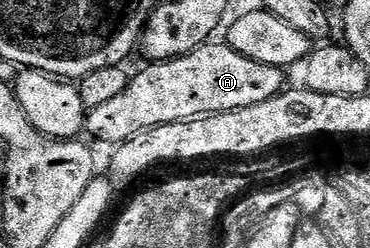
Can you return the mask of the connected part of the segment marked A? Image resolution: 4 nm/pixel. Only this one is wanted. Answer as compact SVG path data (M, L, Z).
M204 44L188 55L171 61L143 64L143 69L131 76L123 94L116 95L116 99L110 100L109 103L100 103L100 107L87 112L85 132L91 133L98 141L107 141L110 147L117 147L122 142L140 135L140 131L148 131L164 123L192 121L195 117L210 117L213 113L256 107L256 103L265 103L287 88L288 82L285 77L287 74L280 67L272 67L272 63L256 63L256 59L240 55L240 51L236 51L228 44L214 44Z

